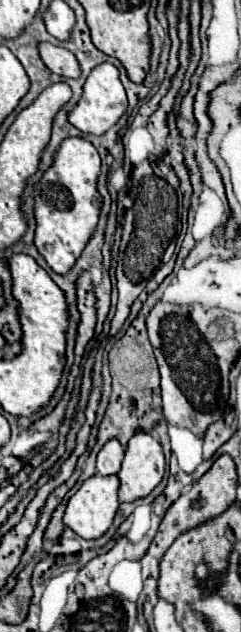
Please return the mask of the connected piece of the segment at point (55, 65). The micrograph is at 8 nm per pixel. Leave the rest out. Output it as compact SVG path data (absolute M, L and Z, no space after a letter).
M40 42L38 52L40 52L40 58L46 64L46 68L52 70L54 74L64 76L64 78L78 78L80 76L78 60L74 58L74 54L70 50L50 44L50 42Z

